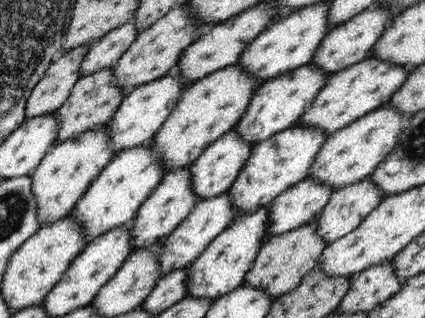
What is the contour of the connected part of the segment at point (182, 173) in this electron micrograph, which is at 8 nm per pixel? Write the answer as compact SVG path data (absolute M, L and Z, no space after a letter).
M190 165L172 169L166 173L161 183L157 185L157 189L141 205L135 219L130 223L131 232L133 232L133 249L155 245L159 239L173 233L173 230L189 217L200 201L200 196L193 190L193 183L194 176Z

